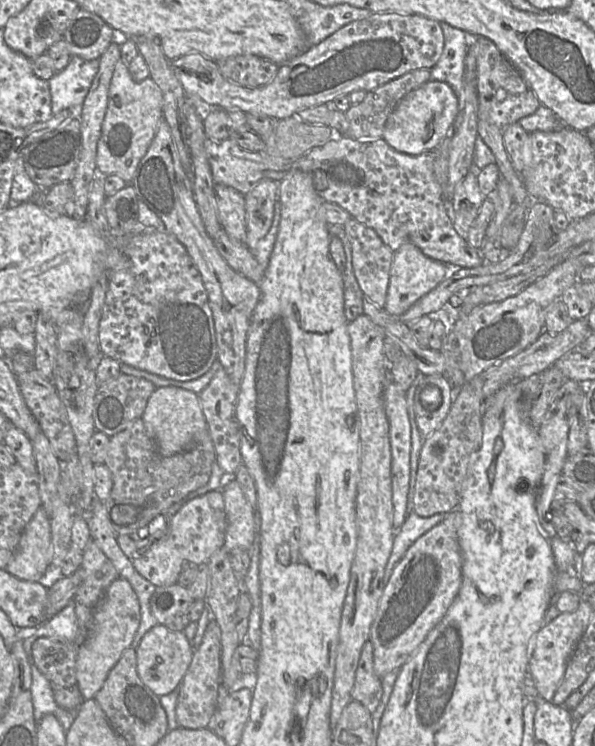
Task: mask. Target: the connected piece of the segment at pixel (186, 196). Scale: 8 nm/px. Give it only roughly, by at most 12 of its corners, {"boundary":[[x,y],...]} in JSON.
{"boundary":[[163,115],[128,185],[193,259],[240,385],[261,291],[207,233]]}

